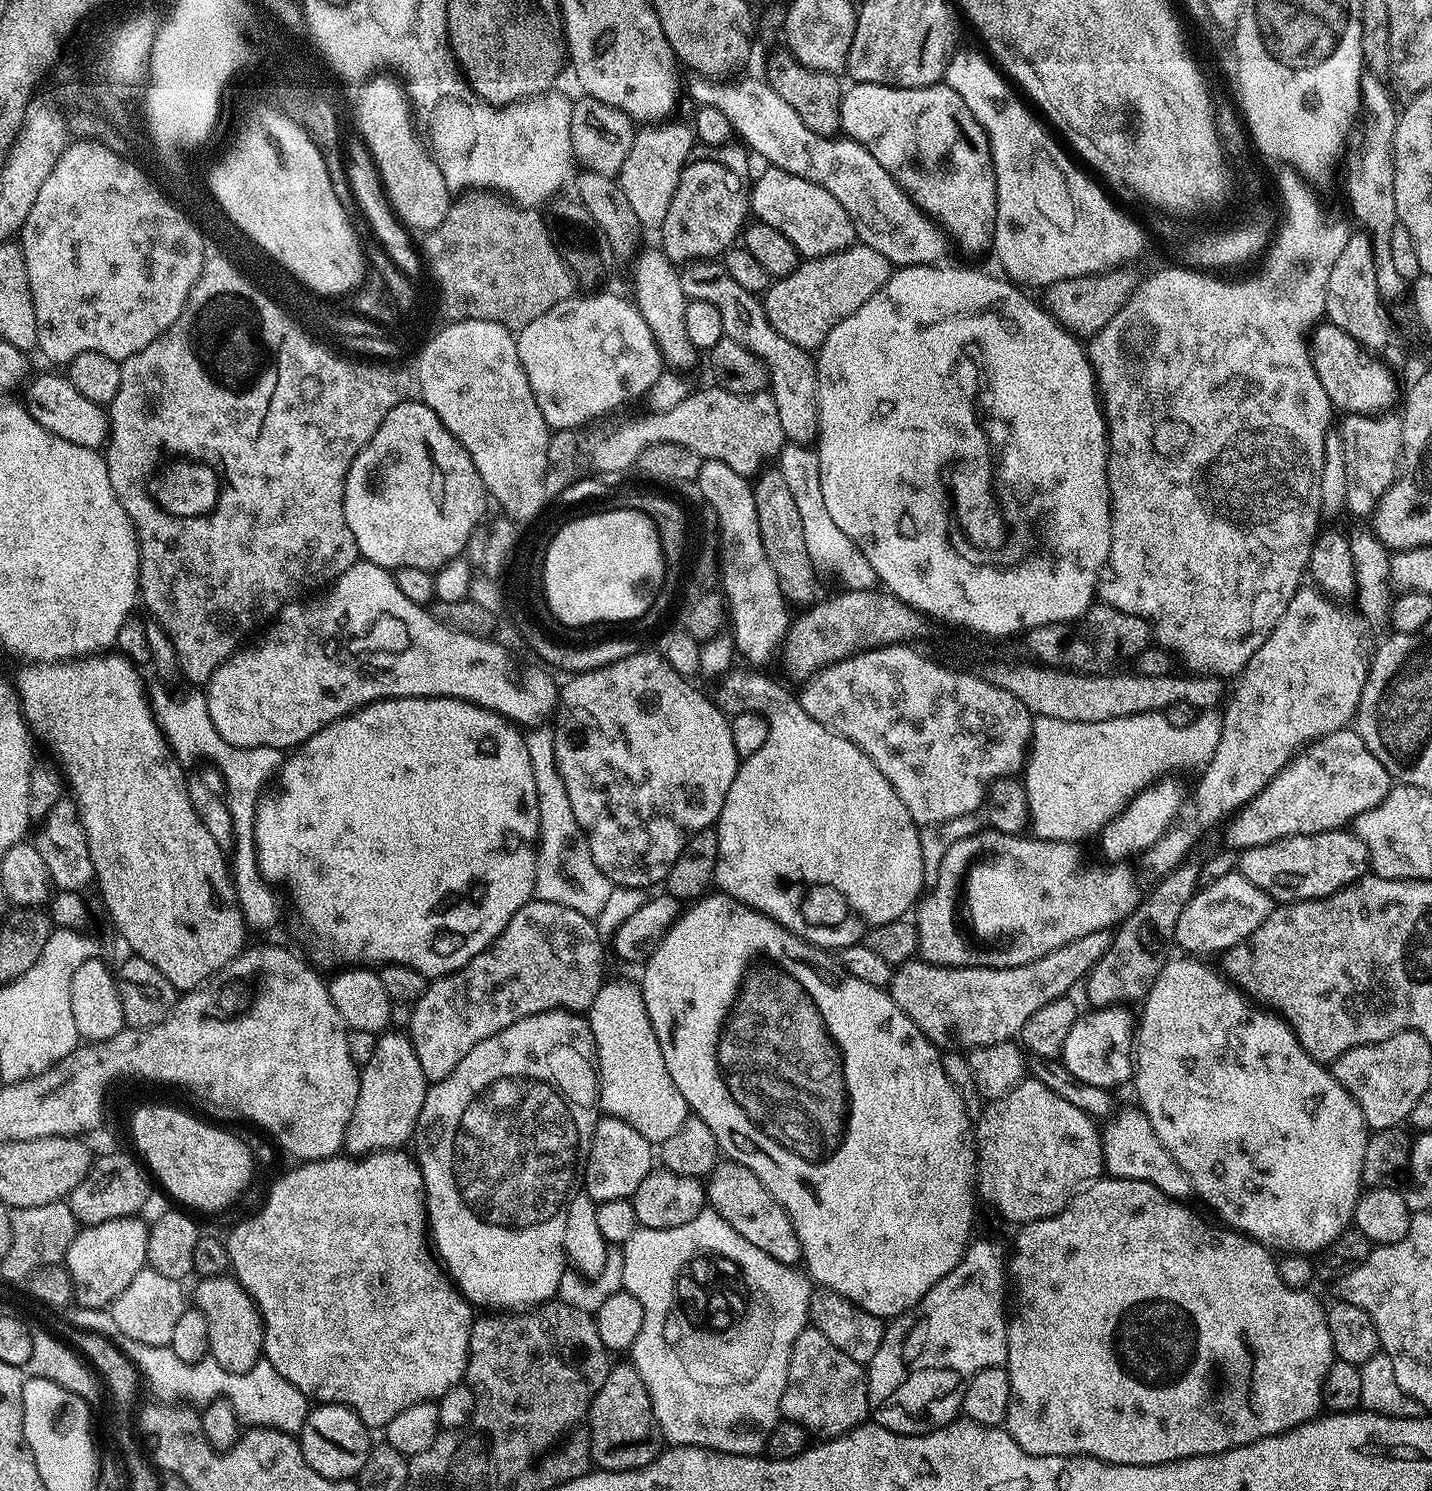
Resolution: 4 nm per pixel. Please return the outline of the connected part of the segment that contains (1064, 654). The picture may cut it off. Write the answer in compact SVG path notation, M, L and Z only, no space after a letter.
M1103 602L1093 603L1092 607L1084 613L1082 619L1073 628L1072 624L1043 624L1037 628L1030 628L1026 633L1028 648L1033 652L1035 659L1041 665L1049 668L1061 670L1071 670L1085 674L1104 674L1115 669L1119 660L1131 661L1133 657L1139 655L1144 648L1150 644L1150 624L1143 620L1141 616L1126 614L1122 610L1112 608Z

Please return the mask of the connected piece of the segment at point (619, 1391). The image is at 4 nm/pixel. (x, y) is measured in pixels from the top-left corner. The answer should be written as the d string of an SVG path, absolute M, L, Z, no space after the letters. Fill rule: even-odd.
M631 1362L613 1363L604 1385L588 1411L588 1441L592 1464L606 1472L625 1472L644 1468L662 1451L660 1427L646 1390L646 1382Z

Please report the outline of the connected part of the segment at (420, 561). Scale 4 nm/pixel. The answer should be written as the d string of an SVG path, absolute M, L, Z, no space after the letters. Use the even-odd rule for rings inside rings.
M409 398L403 404L394 406L386 414L384 421L378 426L378 430L370 438L368 445L352 460L348 471L348 477L344 480L344 513L346 514L346 526L350 526L350 534L354 534L354 542L358 546L360 556L369 564L377 564L389 570L395 570L402 566L418 566L435 570L441 568L447 560L455 560L465 551L471 532L481 523L480 511L484 508L486 493L484 483L474 466L474 462L460 443L454 438L454 434L430 410L427 404L416 398Z

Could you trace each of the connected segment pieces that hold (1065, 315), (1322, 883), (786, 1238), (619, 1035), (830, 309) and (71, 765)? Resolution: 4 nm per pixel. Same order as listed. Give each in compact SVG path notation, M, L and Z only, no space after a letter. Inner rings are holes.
M1128 266L1109 268L1106 272L1098 272L1094 276L1075 276L1065 280L1055 280L1043 289L1043 307L1058 321L1067 332L1077 338L1091 338L1096 335L1112 315L1128 301L1137 286L1138 276Z
M1350 830L1284 836L1269 844L1243 849L1238 856L1240 875L1254 882L1254 886L1266 890L1276 902L1320 900L1353 884L1369 868L1368 847Z
M721 1159L706 1177L706 1200L718 1215L738 1230L738 1234L742 1234L742 1238L746 1238L746 1242L758 1246L758 1250L766 1250L770 1258L793 1266L801 1263L800 1243L786 1210L746 1166L736 1160Z
M609 979L598 990L586 1019L596 1043L601 1109L634 1126L649 1144L658 1146L680 1129L690 1109L664 1065L662 1046L658 1046L650 1014L646 1014L643 991L628 980Z
M853 243L852 247L843 248L840 252L832 252L828 256L814 256L805 259L789 276L779 277L763 293L764 314L770 326L782 338L794 342L794 346L805 350L819 349L828 337L828 331L835 324L842 322L850 314L854 314L854 310L858 310L858 306L862 306L862 302L869 300L892 277L894 266L883 256L879 247L871 248L868 244L860 243Z
M97 654L63 662L25 663L24 669L17 676L14 676L14 688L18 693L20 706L29 729L33 733L40 733L45 742L48 743L49 750L56 755L57 761L55 760L55 763L66 781L67 787L70 789L71 799L75 801L76 808L80 813L82 830L85 832L90 860L95 872L94 880L97 885L100 883L100 896L104 899L104 908L108 911L113 926L120 931L121 938L132 947L131 951L137 956L146 958L146 962L158 966L158 970L162 970L162 974L166 974L168 981L177 990L191 990L199 988L204 981L212 977L215 972L223 970L235 956L239 956L244 951L246 927L243 914L235 894L235 886L232 882L232 873L229 861L226 859L225 849L220 848L206 827L202 826L202 821L198 815L194 814L187 793L185 765L177 760L171 746L168 745L156 724L149 704L146 681L144 682L143 678L140 677L141 669L123 654L112 655Z

